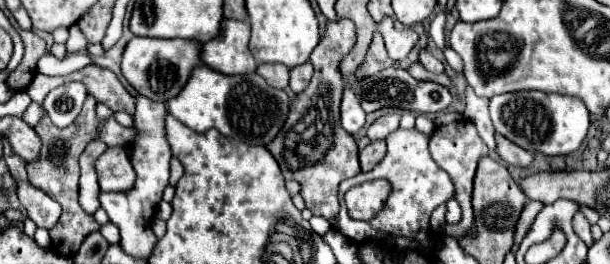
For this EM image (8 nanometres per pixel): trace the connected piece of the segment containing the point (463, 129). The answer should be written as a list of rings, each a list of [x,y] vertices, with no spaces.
[[[461,119],[461,121],[453,121],[453,123],[447,123],[447,125],[441,125],[435,127],[429,140],[429,150],[435,163],[445,169],[455,185],[455,199],[457,203],[461,205],[463,209],[463,219],[461,223],[457,225],[447,225],[445,227],[445,233],[447,235],[453,235],[453,237],[463,237],[469,227],[473,225],[473,207],[471,207],[471,189],[473,189],[473,177],[475,177],[475,169],[477,169],[477,163],[481,157],[487,157],[489,155],[489,149],[487,145],[481,141],[481,137],[477,135],[477,129],[475,129],[475,123],[469,121],[469,119]]]

